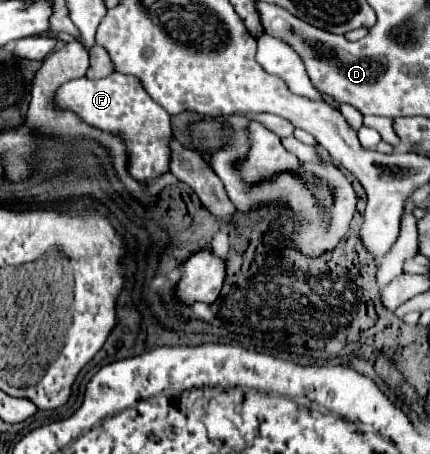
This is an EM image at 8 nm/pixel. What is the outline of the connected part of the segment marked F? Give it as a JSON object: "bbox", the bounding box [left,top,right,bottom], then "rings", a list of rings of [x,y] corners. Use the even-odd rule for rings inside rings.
{"bbox":[57,73,173,181],"rings":[[[113,73],[103,79],[73,79],[59,87],[57,105],[77,113],[89,125],[119,133],[129,149],[129,173],[137,181],[151,181],[169,171],[169,141],[173,135],[169,113],[149,97],[137,77]]]}

